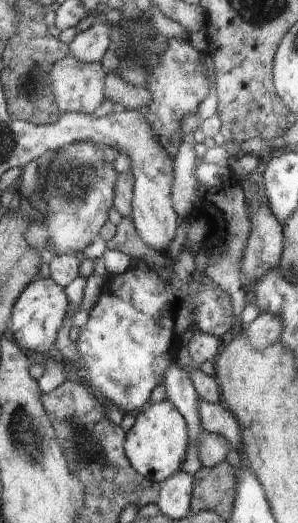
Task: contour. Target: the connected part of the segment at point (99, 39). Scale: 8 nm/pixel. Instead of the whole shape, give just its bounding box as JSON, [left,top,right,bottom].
[69,19,110,64]

